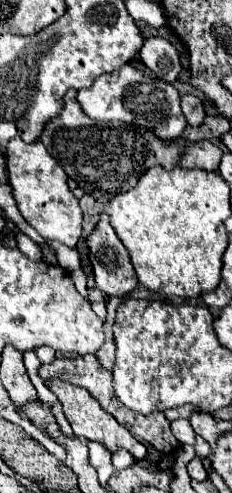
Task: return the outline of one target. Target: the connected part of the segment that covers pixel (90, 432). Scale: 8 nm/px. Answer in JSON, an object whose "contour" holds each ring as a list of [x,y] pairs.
{"contour":[[[45,380],[45,384],[47,384],[47,388],[57,396],[57,400],[61,402],[63,414],[65,414],[65,418],[69,420],[73,432],[75,432],[79,438],[87,438],[87,440],[99,442],[99,444],[103,444],[109,452],[115,452],[115,450],[119,450],[119,448],[125,448],[125,450],[131,452],[137,460],[143,460],[143,458],[147,456],[147,448],[145,448],[127,428],[123,428],[113,416],[109,416],[105,410],[101,410],[99,402],[97,402],[85,388],[67,384],[67,382],[63,382],[63,380]]]}

